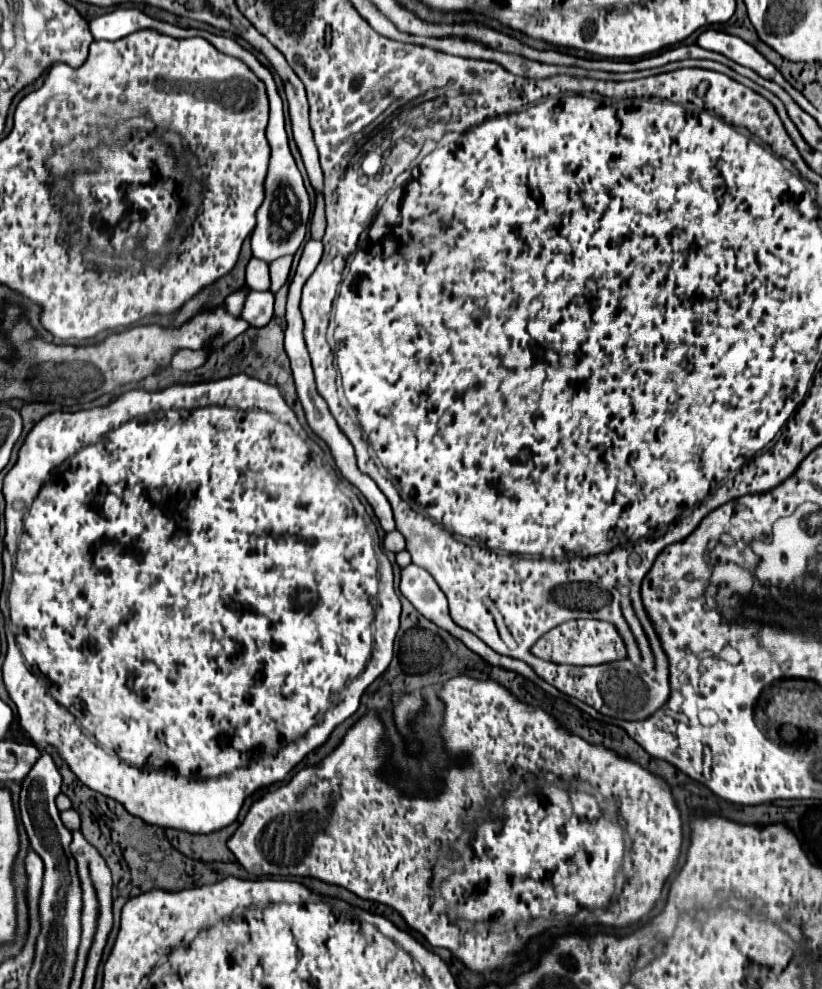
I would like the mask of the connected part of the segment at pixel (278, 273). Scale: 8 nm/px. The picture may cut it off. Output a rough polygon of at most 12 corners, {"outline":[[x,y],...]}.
{"outline":[[282,256],[270,264],[270,292],[288,280],[292,256]]}

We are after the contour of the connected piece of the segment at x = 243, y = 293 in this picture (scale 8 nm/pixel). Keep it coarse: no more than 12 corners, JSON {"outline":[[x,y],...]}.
{"outline":[[238,290],[226,298],[226,308],[240,316],[248,290]]}

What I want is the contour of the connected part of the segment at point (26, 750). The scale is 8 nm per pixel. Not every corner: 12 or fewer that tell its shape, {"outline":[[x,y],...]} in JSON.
{"outline":[[18,744],[18,780],[40,758],[34,744]]}

